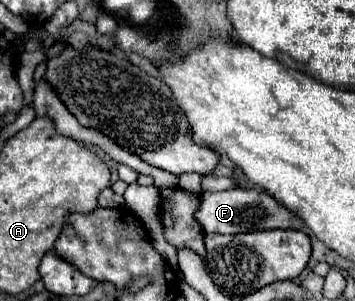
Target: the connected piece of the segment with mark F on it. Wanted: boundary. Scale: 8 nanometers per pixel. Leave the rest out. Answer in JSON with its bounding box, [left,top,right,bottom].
[196,188,298,234]

